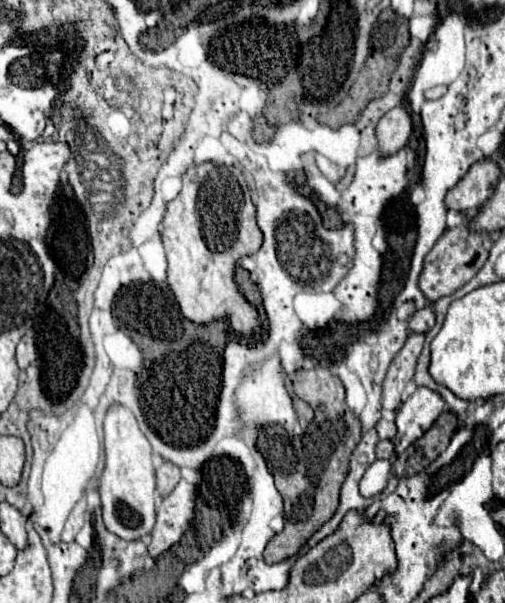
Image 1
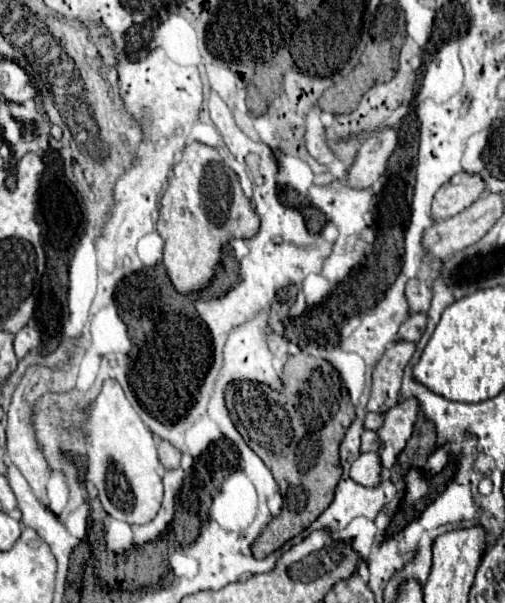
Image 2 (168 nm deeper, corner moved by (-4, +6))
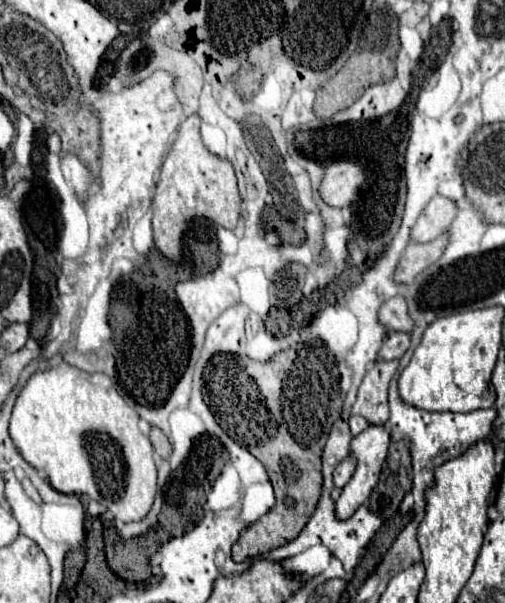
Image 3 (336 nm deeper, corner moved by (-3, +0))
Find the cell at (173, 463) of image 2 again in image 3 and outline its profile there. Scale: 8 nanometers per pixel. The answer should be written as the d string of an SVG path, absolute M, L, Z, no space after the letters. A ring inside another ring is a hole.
M152 426L152 430L150 430L150 442L152 442L152 446L154 446L154 450L156 450L158 456L162 456L162 458L168 458L170 456L172 446L168 442L168 436L160 428Z

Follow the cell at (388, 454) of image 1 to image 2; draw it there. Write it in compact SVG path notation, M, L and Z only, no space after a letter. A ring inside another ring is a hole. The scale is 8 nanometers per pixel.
M365 430L361 436L361 450L363 452L377 452L381 448L381 440L375 430Z

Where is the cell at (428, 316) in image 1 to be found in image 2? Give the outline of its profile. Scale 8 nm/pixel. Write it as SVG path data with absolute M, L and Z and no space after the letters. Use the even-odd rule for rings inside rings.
M419 312L419 314L413 314L409 316L401 328L399 328L399 338L401 340L411 340L411 342L417 342L421 338L421 334L425 332L425 326L427 326L427 314Z

